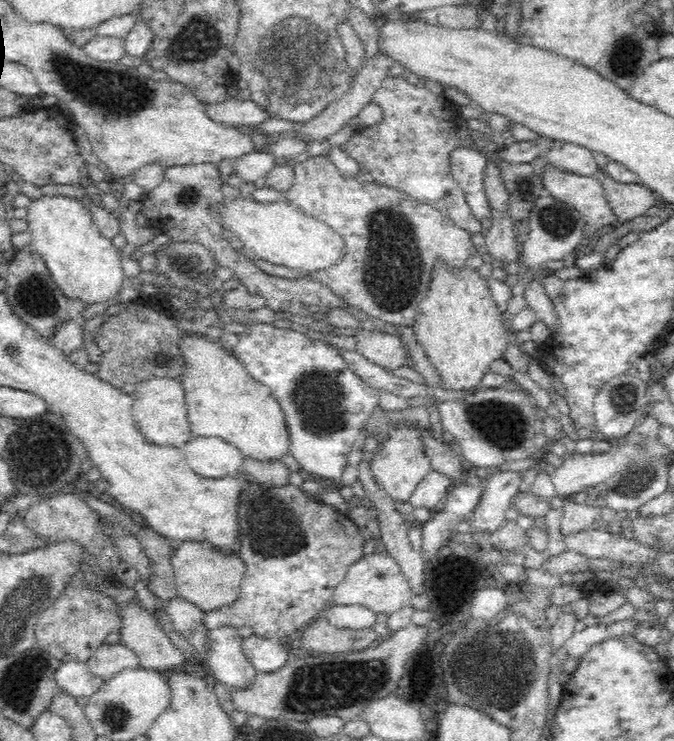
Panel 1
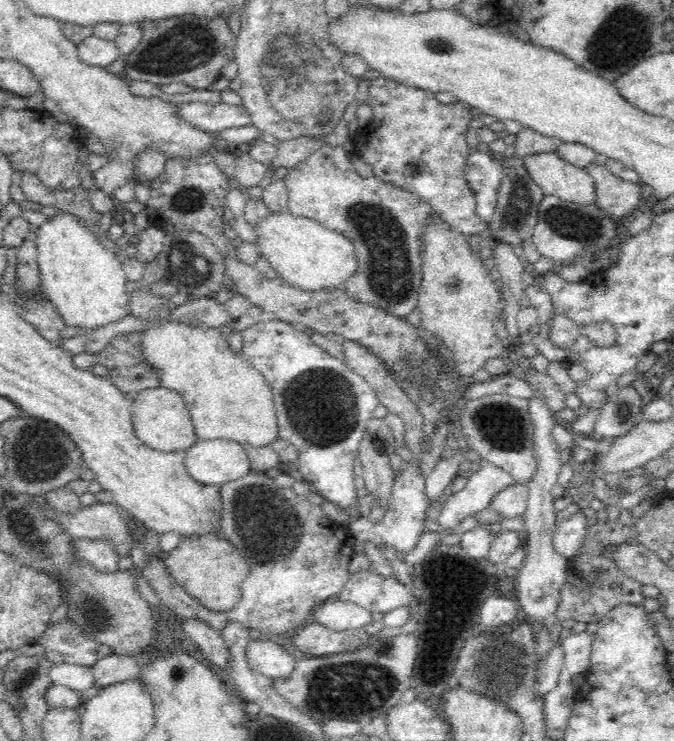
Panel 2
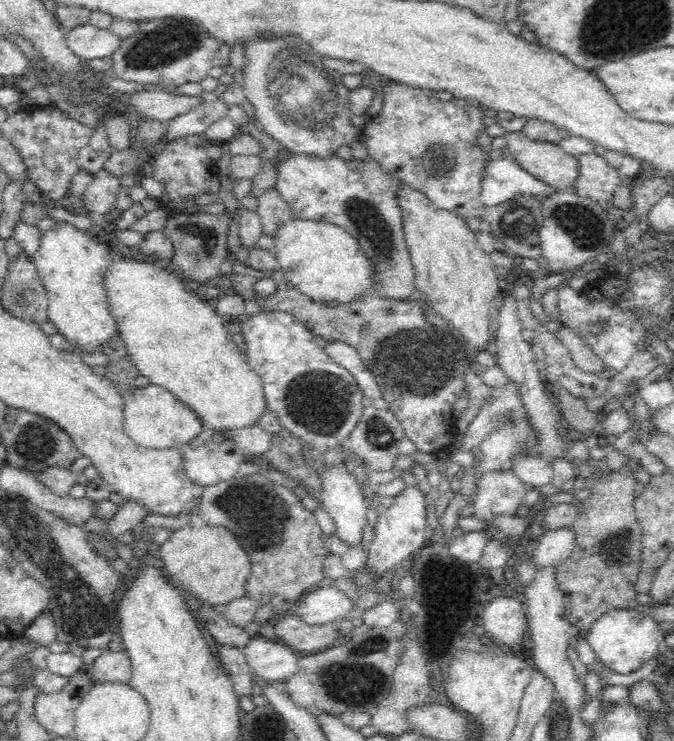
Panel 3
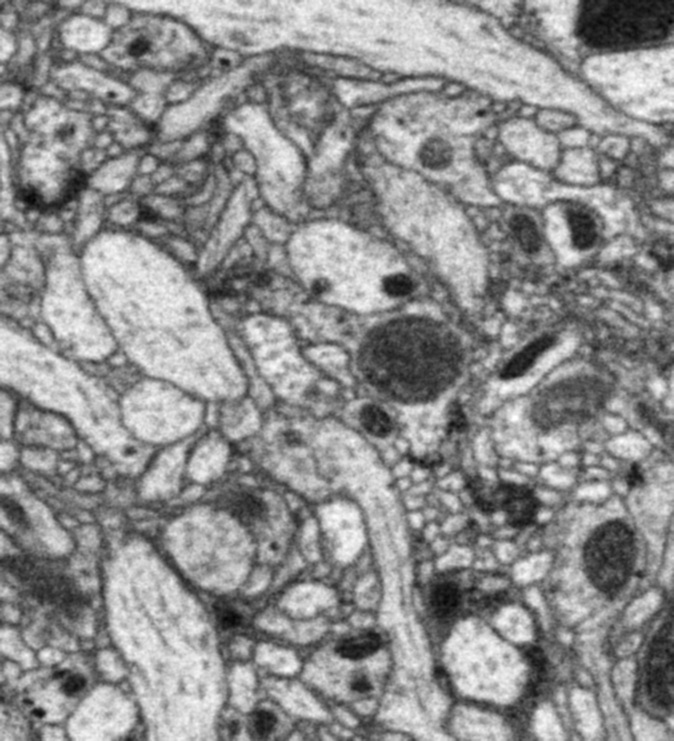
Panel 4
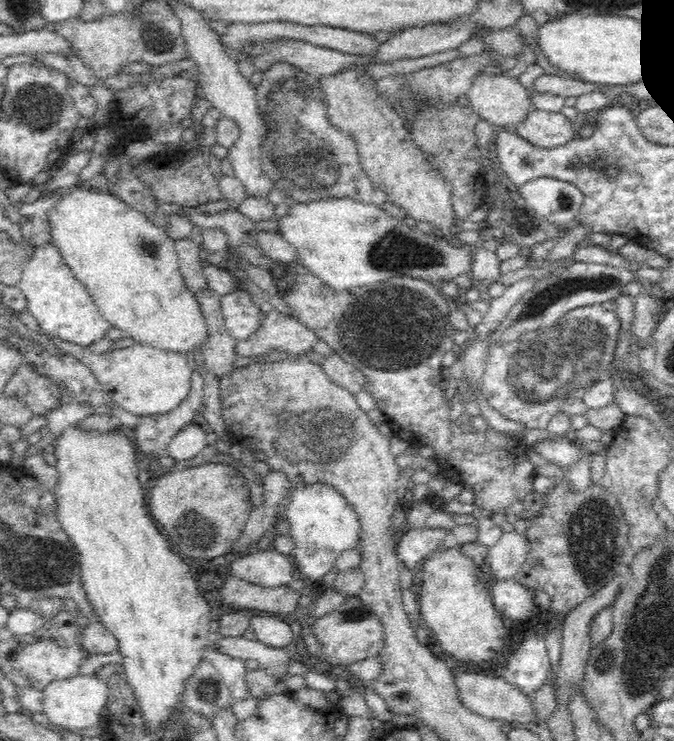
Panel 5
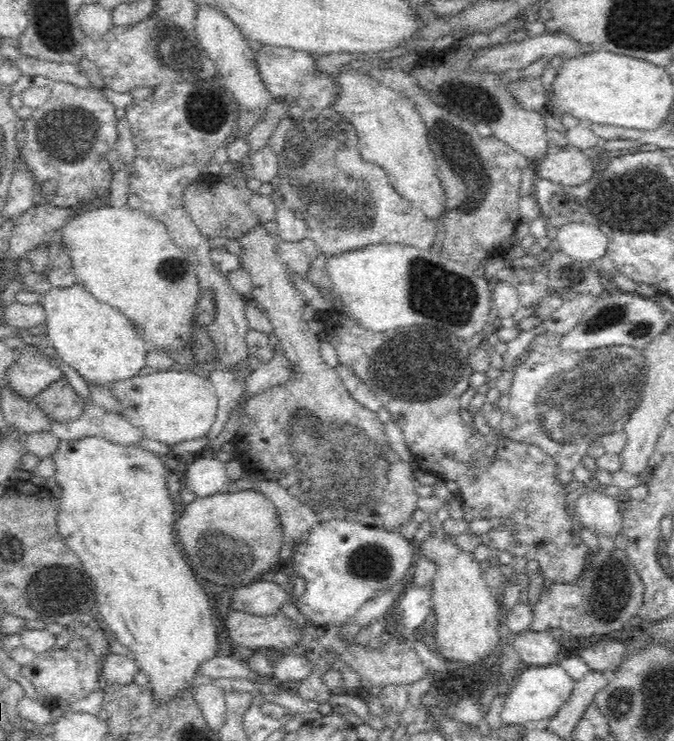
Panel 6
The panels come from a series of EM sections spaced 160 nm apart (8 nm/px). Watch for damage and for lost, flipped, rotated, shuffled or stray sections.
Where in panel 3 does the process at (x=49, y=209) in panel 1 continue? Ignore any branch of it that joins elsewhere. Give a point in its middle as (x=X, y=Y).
(x=69, y=263)

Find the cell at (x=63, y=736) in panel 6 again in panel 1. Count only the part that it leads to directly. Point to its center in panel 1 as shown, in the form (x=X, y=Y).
(x=123, y=708)

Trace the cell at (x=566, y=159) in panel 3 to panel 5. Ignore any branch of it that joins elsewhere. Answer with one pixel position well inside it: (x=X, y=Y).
(x=503, y=101)

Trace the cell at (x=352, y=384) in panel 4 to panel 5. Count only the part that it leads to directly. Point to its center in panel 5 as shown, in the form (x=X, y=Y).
(x=277, y=333)

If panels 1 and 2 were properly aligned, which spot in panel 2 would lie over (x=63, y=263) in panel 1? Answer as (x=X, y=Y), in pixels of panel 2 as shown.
(x=65, y=273)

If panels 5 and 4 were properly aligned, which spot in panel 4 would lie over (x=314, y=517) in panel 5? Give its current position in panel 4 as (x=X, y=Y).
(x=328, y=543)

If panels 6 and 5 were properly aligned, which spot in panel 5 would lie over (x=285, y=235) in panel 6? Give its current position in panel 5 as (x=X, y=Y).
(x=252, y=197)

